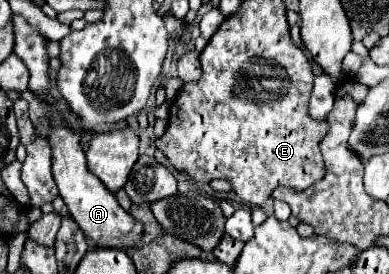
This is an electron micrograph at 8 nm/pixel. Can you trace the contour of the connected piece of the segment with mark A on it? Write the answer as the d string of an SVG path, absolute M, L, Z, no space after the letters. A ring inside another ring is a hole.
M52 116L50 122L52 122L52 130L48 132L48 138L50 138L50 144L54 148L54 154L52 154L54 156L52 158L54 160L52 162L54 180L58 182L60 196L66 202L74 222L98 246L118 248L118 250L128 250L128 248L138 246L142 242L142 236L144 236L144 224L140 220L136 220L134 216L130 216L118 204L116 196L86 168L84 150L80 146L80 134L62 126L62 120L56 116Z

